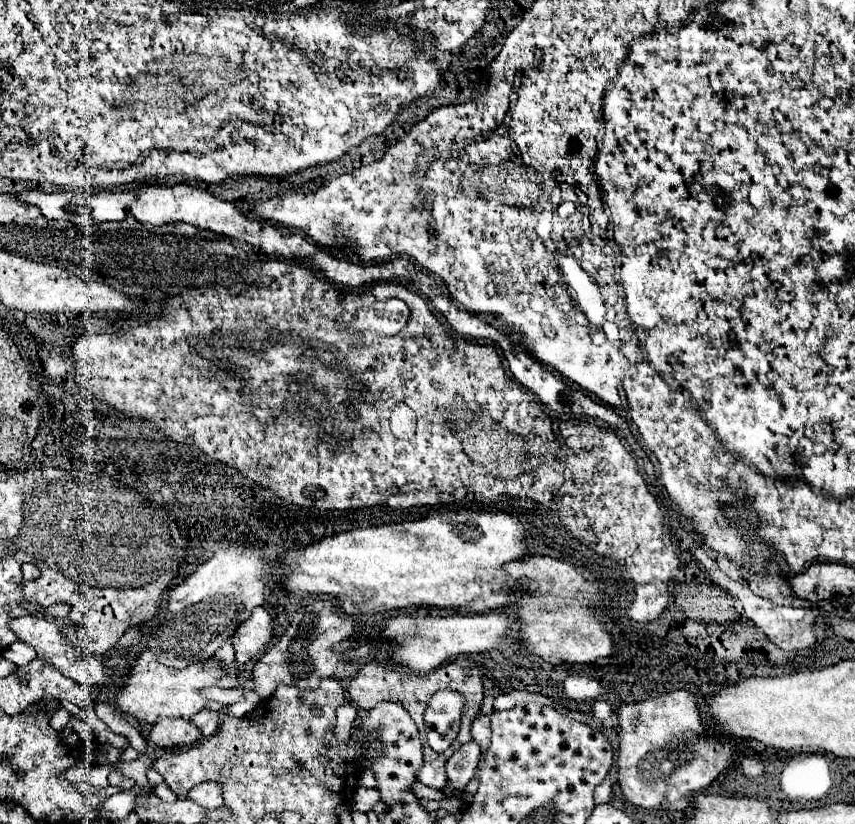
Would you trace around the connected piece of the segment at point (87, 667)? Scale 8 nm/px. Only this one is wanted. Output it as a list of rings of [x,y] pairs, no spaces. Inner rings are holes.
[[[19,617],[19,619],[13,619],[11,621],[11,631],[17,635],[19,641],[35,647],[37,651],[37,657],[43,659],[47,665],[55,667],[59,673],[63,673],[65,677],[77,681],[77,683],[87,683],[87,685],[93,685],[93,683],[107,683],[111,679],[111,671],[107,667],[103,667],[101,659],[93,657],[93,655],[83,655],[77,647],[71,647],[65,639],[65,635],[59,631],[59,627],[47,619],[39,619],[39,617]]]

